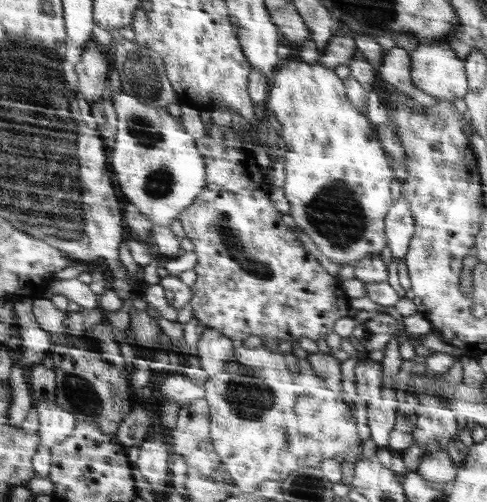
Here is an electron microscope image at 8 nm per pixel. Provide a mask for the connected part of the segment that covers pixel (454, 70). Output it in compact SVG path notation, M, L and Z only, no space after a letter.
M432 42L418 45L410 53L410 65L413 85L436 99L453 103L456 99L464 99L470 91L467 86L467 73L464 73L464 59L459 58L448 43Z

